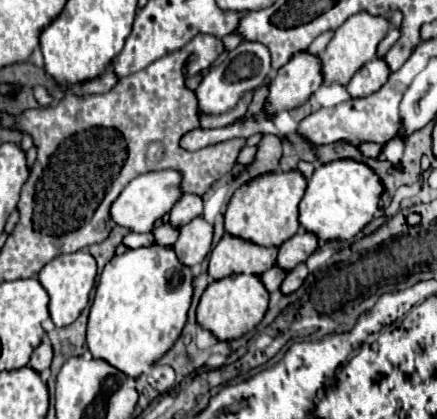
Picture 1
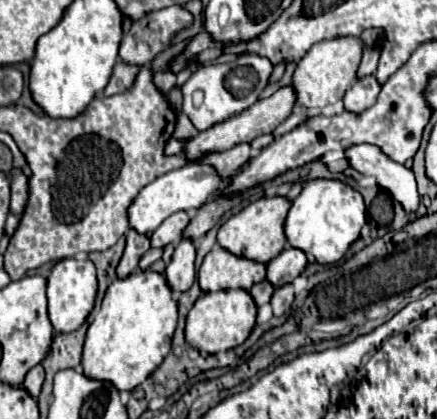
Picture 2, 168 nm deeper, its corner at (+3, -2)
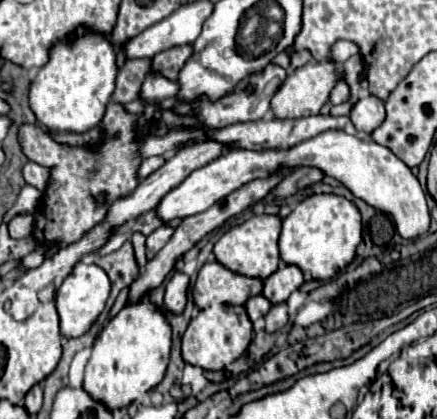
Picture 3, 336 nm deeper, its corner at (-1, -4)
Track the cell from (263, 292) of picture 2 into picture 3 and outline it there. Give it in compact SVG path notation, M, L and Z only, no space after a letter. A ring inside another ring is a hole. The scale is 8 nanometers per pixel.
M253 296L245 304L245 310L247 310L247 316L251 322L255 322L257 318L263 318L269 312L269 308L271 308L271 304L265 296Z

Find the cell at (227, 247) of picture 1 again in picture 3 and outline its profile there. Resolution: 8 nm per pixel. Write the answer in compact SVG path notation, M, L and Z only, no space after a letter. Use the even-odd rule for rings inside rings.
M207 262L191 288L191 296L197 308L205 308L211 304L225 306L243 306L249 298L261 294L263 282L259 278L247 278L235 274L221 266L219 262Z

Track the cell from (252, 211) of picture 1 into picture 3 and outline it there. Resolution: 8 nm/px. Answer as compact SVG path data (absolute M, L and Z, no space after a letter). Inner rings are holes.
M267 214L251 216L247 222L227 230L217 240L217 244L213 248L213 254L215 254L219 264L233 270L235 274L265 280L267 276L271 276L279 268L279 262L281 262L279 246L277 246L279 232L281 232L281 218L279 216L267 216Z

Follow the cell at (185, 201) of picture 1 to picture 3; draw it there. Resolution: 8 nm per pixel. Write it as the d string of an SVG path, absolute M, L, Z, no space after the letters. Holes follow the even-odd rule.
M161 226L153 234L147 236L147 260L151 260L167 244L167 240L171 238L171 234L173 234L171 226Z

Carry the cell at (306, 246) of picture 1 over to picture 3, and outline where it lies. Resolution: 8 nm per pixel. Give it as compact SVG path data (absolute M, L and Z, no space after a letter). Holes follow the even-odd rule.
M283 264L267 280L263 280L263 296L269 298L271 304L281 304L291 296L291 292L299 290L301 284L303 272L297 266Z

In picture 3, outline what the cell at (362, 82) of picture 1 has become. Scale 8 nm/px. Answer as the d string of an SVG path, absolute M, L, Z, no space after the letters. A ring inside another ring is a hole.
M375 96L361 98L351 110L351 122L359 132L371 134L385 120L385 104Z

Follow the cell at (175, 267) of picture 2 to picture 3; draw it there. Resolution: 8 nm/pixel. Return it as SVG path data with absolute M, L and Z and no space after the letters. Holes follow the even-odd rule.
M175 272L173 278L165 286L165 306L173 314L181 314L187 302L187 286L189 286L189 276Z

